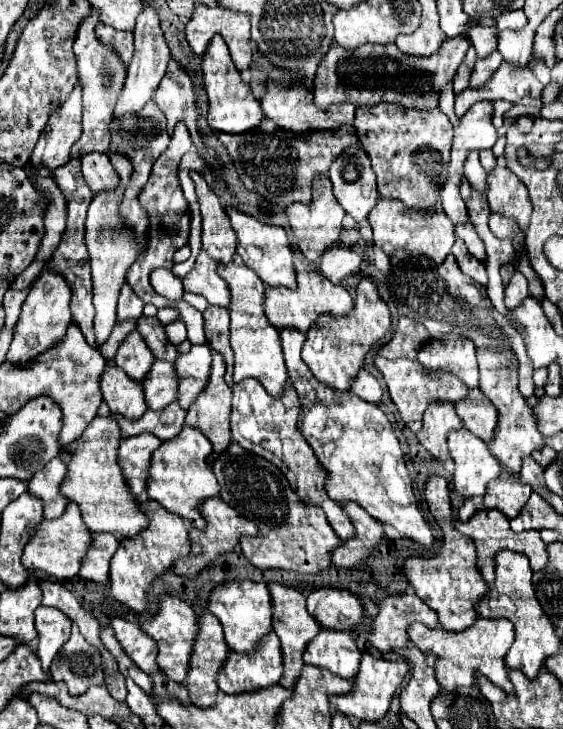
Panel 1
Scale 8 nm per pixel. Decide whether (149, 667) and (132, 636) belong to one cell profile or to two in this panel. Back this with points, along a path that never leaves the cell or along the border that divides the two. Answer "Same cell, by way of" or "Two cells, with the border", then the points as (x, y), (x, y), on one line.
Same cell, by way of (144, 662), (144, 646), (132, 646)

